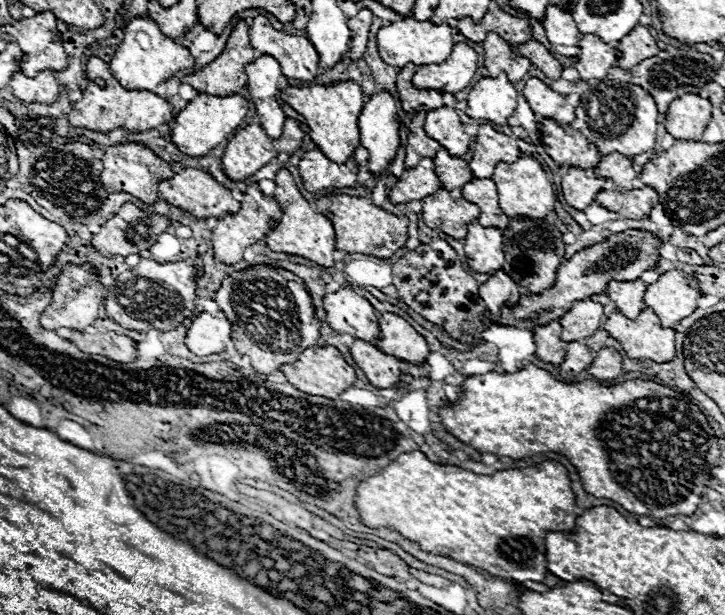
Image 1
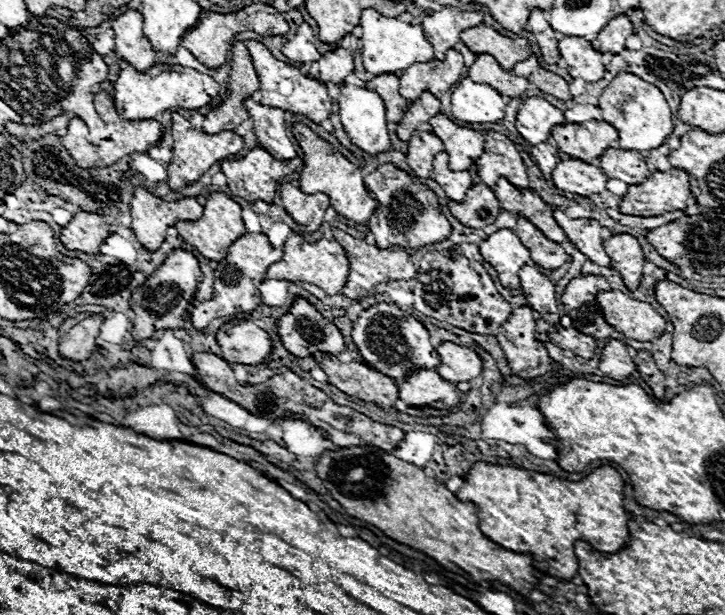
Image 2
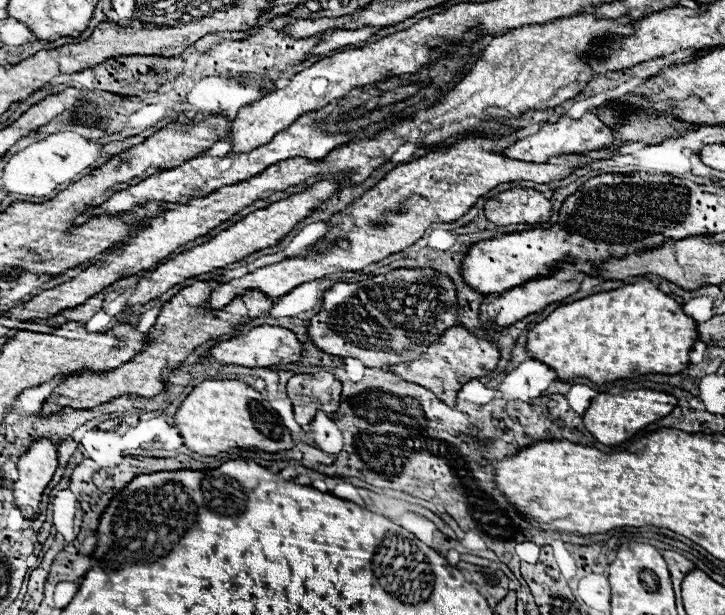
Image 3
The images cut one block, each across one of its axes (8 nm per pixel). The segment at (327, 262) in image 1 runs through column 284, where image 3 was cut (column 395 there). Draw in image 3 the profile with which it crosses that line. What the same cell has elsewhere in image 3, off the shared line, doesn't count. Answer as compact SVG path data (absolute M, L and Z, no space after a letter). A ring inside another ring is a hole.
M502 126L494 132L462 138L448 148L428 152L418 160L396 166L392 172L388 172L386 178L378 182L378 186L368 190L348 208L336 212L328 220L330 228L326 230L326 234L310 250L288 256L282 262L252 270L242 278L230 280L228 284L220 284L220 288L210 294L206 302L208 308L222 310L230 304L230 300L246 294L248 290L258 290L268 298L280 298L296 286L324 278L328 274L358 272L364 266L374 264L386 256L404 252L408 246L418 242L424 236L426 228L430 228L432 224L458 220L472 208L472 204L480 196L504 182L530 180L536 184L550 184L554 180L564 180L574 170L596 162L596 158L590 158L590 152L552 156L548 162L542 164L510 160L502 154L500 148L496 148L496 144L512 134L514 130ZM336 240L348 240L350 248L338 248Z

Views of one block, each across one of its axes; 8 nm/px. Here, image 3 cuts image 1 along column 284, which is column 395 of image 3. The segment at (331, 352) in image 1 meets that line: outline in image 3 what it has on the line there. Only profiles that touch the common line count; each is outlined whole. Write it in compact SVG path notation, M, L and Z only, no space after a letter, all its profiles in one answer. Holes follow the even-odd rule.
M454 326L446 332L442 332L440 340L430 344L428 350L418 360L412 360L412 362L406 362L406 364L396 364L396 366L390 366L388 370L392 374L396 374L400 380L424 386L426 390L434 392L440 402L444 402L448 406L454 406L458 388L462 384L466 384L468 380L490 374L496 368L498 360L500 360L500 354L498 354L498 348L496 348L494 342L478 340L466 328Z

